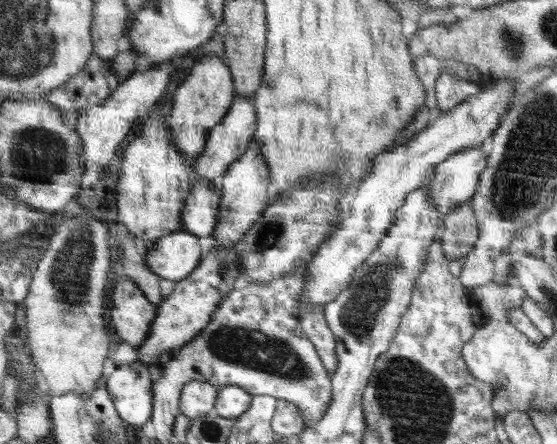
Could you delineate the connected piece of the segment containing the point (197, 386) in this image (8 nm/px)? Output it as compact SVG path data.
M193 381L187 383L181 391L179 408L182 415L195 418L203 416L216 405L219 388L209 381Z

